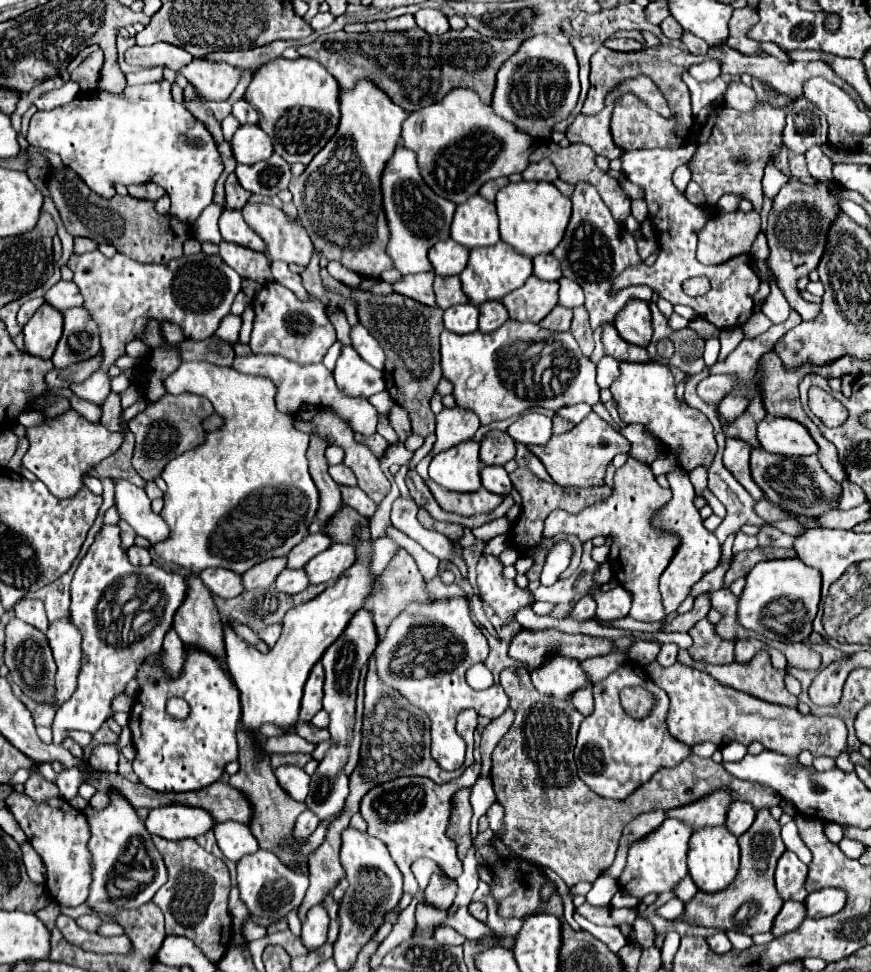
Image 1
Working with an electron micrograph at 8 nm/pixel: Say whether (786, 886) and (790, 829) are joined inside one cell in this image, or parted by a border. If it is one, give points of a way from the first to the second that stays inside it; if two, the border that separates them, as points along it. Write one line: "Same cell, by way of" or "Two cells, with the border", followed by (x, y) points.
Two cells, with the border (786, 850), (794, 852), (799, 857), (799, 860), (803, 862), (803, 864), (808, 865)

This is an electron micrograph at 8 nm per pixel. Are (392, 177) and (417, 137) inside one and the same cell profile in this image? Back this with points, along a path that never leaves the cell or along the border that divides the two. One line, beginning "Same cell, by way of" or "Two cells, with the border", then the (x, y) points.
Two cells, with the border (400, 143), (416, 154), (417, 164), (425, 184), (435, 194), (454, 202), (456, 205)

